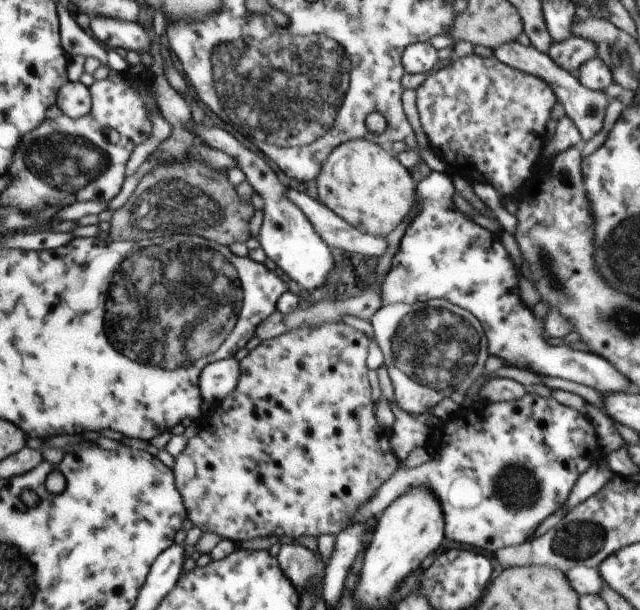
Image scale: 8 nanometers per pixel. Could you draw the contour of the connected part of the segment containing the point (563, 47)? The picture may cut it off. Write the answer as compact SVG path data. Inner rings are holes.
M570 35L564 39L564 42L552 42L547 55L562 70L571 74L582 64L588 62L590 58L596 57L597 50L596 44L592 40L584 40L584 38L576 38L574 35Z

